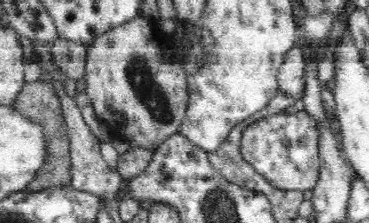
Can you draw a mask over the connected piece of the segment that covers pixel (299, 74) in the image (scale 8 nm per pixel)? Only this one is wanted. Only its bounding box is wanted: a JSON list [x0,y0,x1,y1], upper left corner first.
[277,47,305,104]

